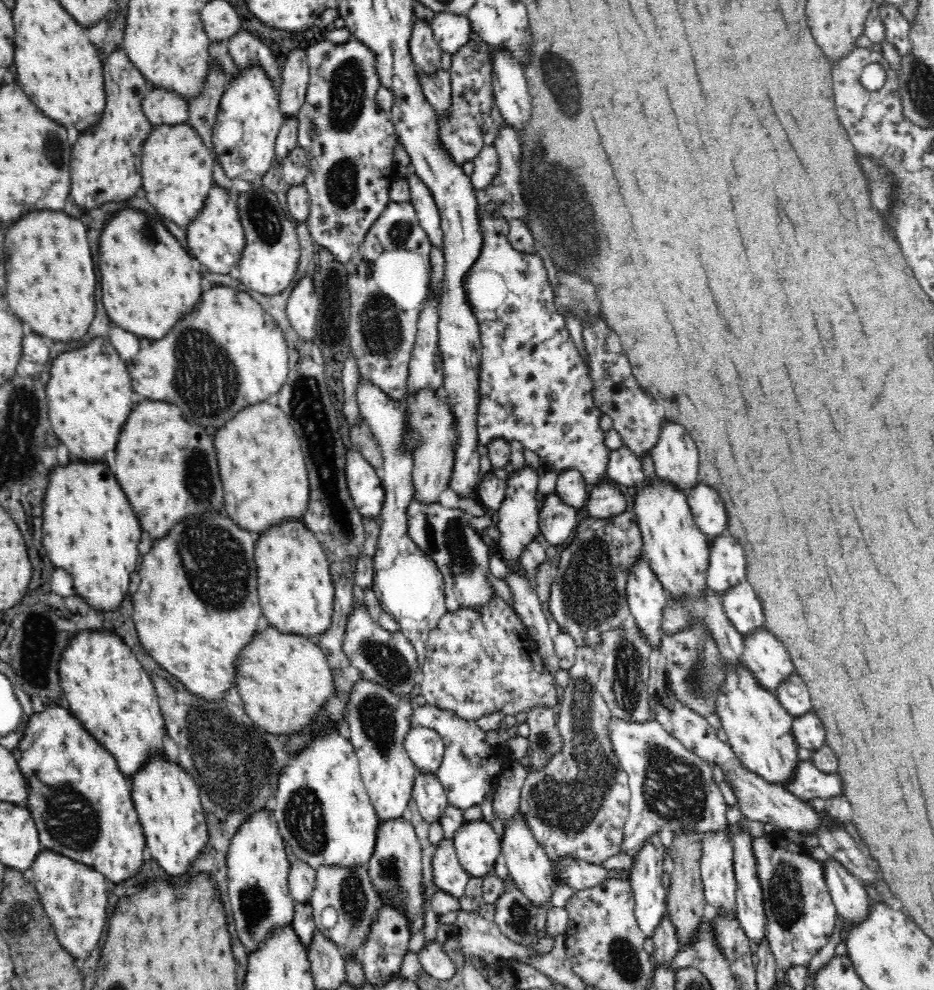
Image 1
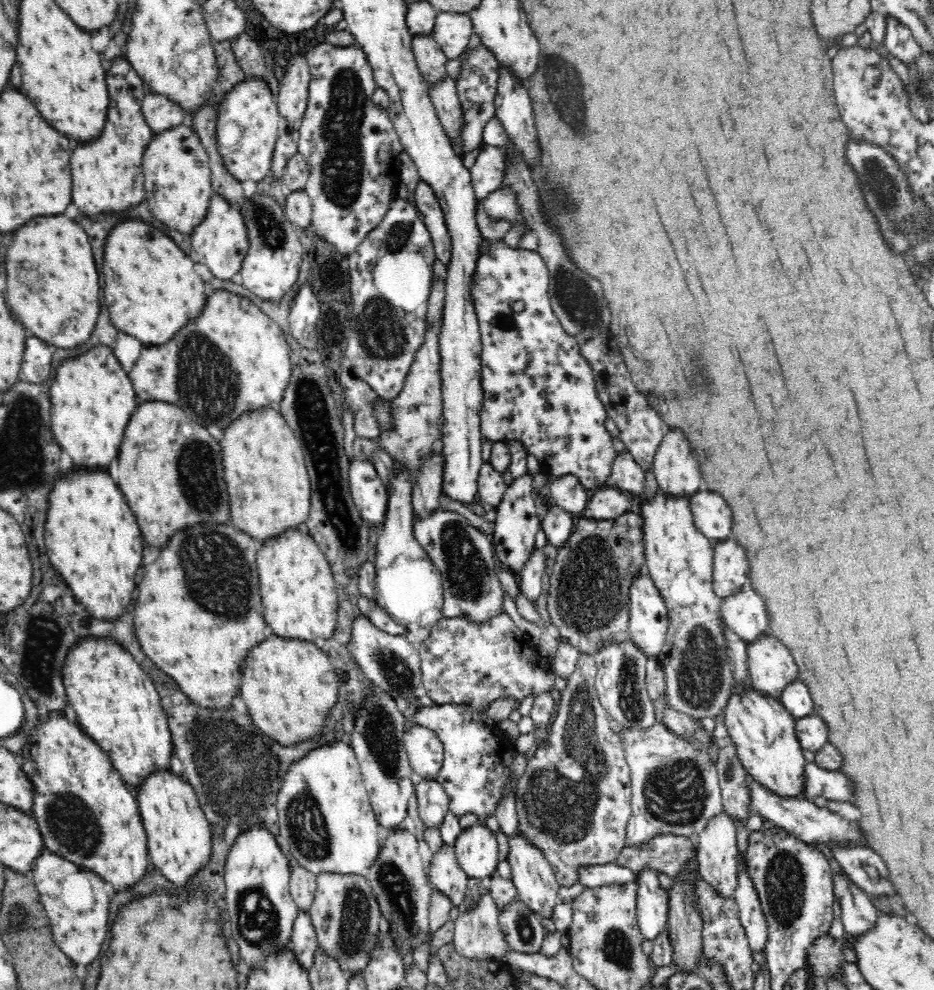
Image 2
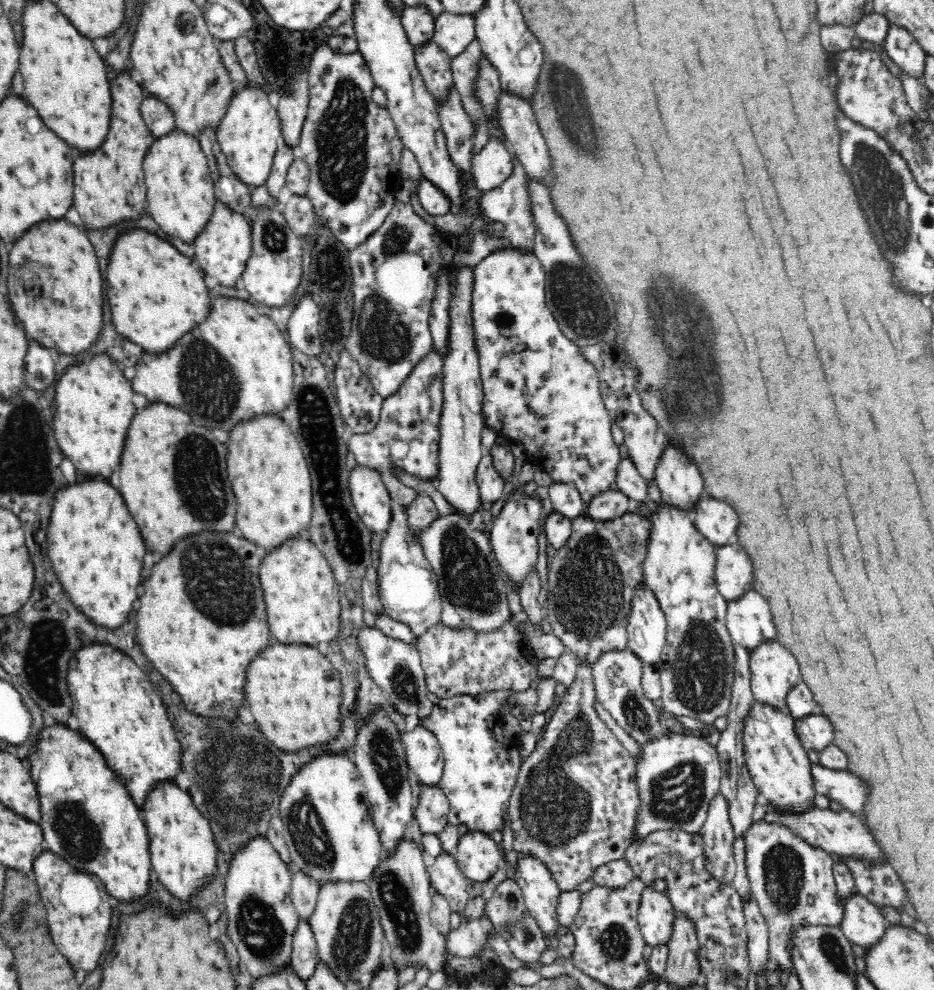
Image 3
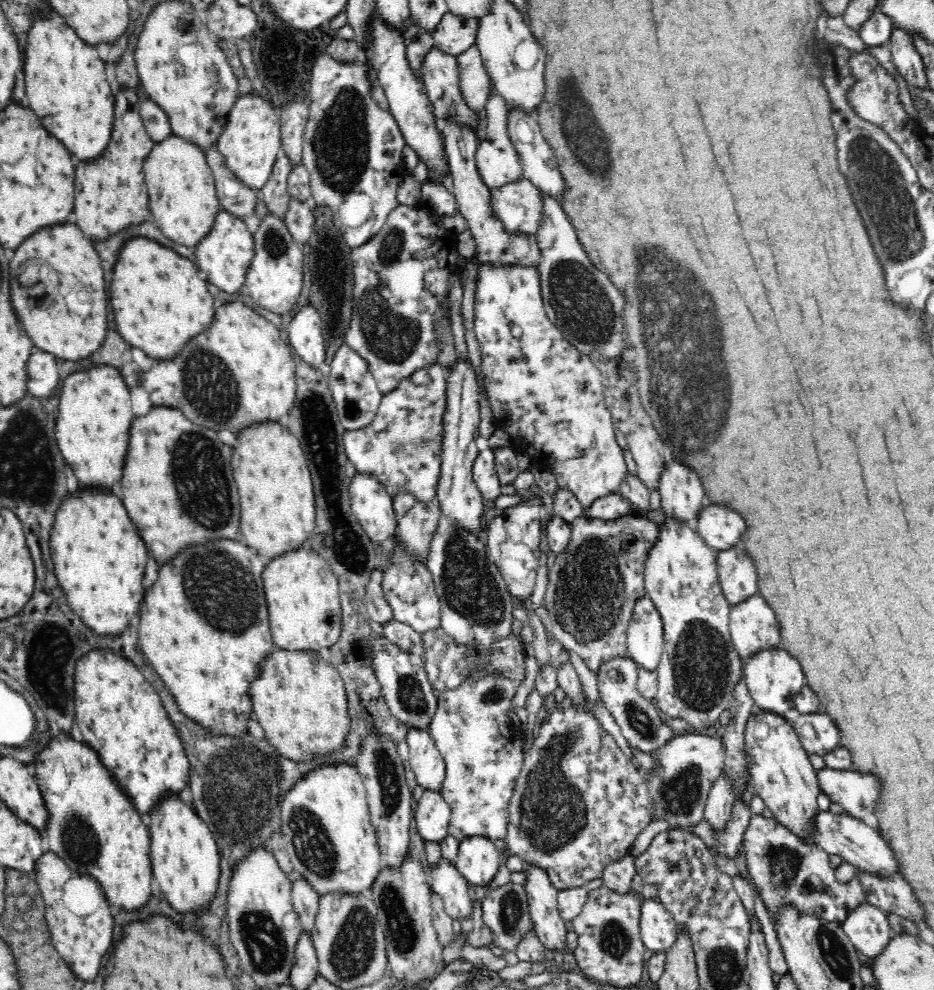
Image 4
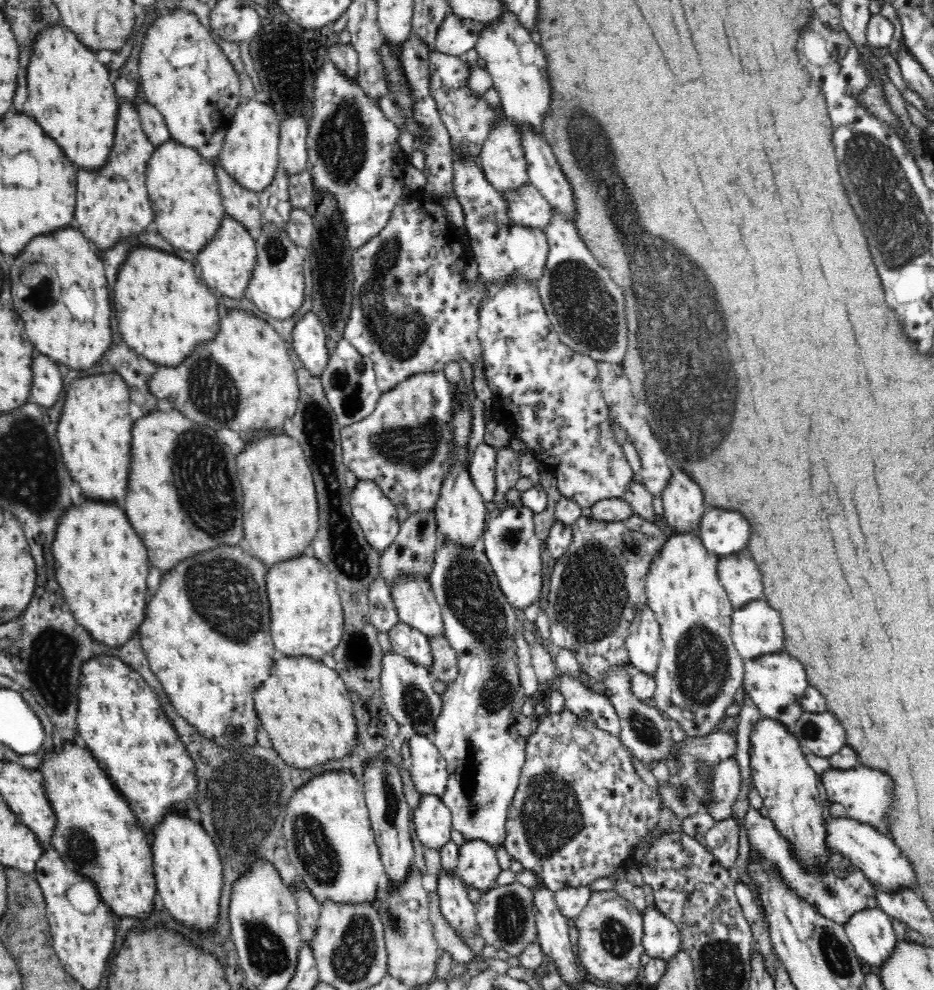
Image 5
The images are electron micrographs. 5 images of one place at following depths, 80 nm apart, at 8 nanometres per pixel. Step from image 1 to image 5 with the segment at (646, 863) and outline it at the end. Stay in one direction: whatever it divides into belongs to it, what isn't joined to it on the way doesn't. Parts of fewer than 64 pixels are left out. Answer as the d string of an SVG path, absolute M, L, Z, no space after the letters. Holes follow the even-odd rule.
M654 905L646 908L643 925L642 944L646 954L668 965L668 962L672 962L683 948L678 927L669 918L660 914Z

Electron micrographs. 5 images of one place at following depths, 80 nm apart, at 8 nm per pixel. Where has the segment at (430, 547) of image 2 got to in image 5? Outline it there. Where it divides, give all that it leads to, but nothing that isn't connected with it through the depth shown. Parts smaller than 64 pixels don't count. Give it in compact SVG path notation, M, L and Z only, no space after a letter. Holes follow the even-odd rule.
M440 544L436 559L429 584L441 607L446 627L444 637L454 650L458 665L458 676L440 693L442 712L431 736L436 748L444 756L449 772L446 790L441 799L451 811L454 830L460 832L466 842L482 840L495 849L496 846L505 844L509 808L526 760L527 738L520 735L513 716L521 690L514 641L514 632L519 624L516 612L499 592L498 581L481 544L474 549Z

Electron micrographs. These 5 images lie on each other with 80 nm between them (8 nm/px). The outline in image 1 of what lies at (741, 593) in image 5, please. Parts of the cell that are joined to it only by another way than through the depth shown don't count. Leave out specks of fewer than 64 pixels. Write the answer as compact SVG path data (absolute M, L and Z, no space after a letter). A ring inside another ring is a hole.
M721 535L710 541L710 567L708 570L709 590L719 597L729 588L747 581L746 556L742 546L732 538Z

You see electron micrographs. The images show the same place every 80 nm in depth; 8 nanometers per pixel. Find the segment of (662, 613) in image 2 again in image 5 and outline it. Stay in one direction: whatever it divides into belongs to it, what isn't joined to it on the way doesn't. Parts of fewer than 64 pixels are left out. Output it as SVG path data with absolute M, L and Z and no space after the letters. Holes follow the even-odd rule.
M646 606L634 616L625 640L625 649L632 669L637 669L648 676L655 675L661 644L658 621Z

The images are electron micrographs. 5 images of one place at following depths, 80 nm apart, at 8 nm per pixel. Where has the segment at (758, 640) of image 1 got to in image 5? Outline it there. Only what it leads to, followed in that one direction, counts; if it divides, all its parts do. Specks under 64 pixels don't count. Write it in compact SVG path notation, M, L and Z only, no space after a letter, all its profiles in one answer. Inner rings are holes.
M781 651L776 654L760 656L757 659L745 659L743 688L744 692L758 707L762 718L776 720L786 727L793 727L804 714L802 709L802 694L806 692L808 676L804 666L788 652Z

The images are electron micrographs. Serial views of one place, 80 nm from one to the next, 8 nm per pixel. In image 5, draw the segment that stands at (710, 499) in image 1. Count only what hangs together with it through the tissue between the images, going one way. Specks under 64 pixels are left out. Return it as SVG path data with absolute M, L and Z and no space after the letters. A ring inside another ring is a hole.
M714 507L702 516L698 536L708 553L726 558L748 548L752 528L742 514Z

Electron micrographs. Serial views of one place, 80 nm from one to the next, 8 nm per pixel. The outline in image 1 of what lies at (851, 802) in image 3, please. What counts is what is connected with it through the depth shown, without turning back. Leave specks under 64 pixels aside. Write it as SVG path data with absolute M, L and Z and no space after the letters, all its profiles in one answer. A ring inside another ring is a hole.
M811 760L801 761L793 783L787 790L809 802L813 798L836 798L845 792L844 781L838 774L822 772Z

